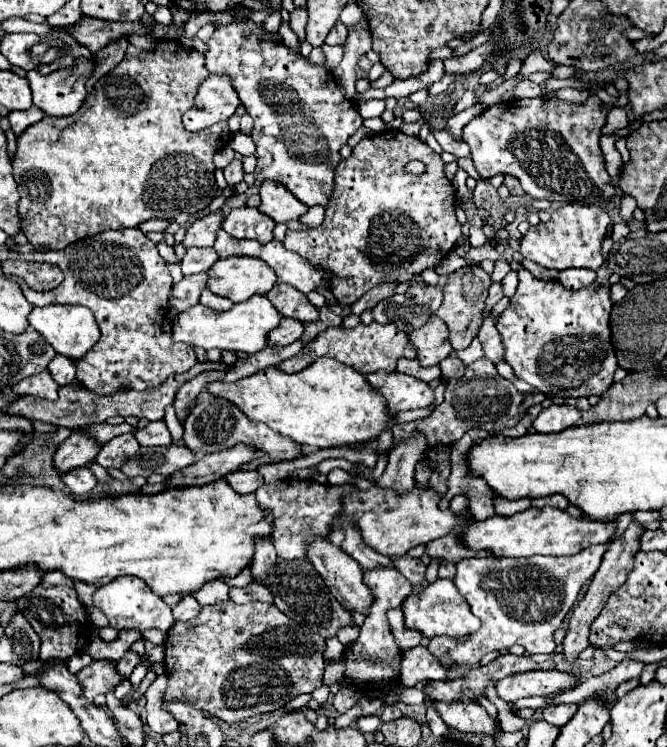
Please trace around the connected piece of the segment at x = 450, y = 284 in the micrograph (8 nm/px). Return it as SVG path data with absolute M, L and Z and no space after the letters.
M469 267L469 269L459 269L447 277L447 283L443 287L443 303L435 311L439 319L445 321L449 327L449 343L453 349L465 349L469 347L471 339L479 333L479 327L483 323L483 311L485 311L485 299L487 299L487 289L491 285L491 275L487 275L479 267Z

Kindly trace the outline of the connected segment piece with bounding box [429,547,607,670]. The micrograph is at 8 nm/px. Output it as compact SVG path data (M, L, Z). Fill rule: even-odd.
M587 547L573 557L535 555L531 559L461 559L453 581L471 605L473 615L481 619L481 629L463 643L435 637L429 643L429 651L447 670L454 665L479 665L483 655L515 643L523 645L529 655L551 655L555 651L553 633L561 627L581 587L599 569L605 551L607 547Z

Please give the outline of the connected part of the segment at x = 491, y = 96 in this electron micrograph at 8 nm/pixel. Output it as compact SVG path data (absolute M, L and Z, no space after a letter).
M515 75L513 79L507 79L503 85L493 87L493 89L489 89L487 85L479 85L479 87L475 87L475 97L479 97L479 103L487 109L491 105L497 105L507 91L515 89L517 83L519 83L519 75Z

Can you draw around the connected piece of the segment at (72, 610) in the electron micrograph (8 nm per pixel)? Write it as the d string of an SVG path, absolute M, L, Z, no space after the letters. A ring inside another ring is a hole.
M51 571L43 577L43 581L27 595L17 601L17 609L25 615L25 619L33 625L35 633L41 639L39 659L71 659L79 653L89 639L89 617L85 607L79 603L75 595L73 581L61 571Z

